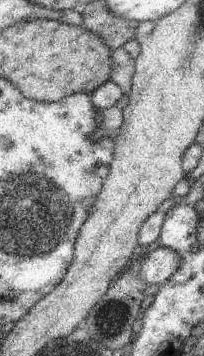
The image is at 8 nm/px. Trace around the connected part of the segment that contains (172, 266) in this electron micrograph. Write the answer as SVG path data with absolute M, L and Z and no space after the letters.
M155 245L140 262L139 276L147 286L161 285L175 274L175 270L179 268L179 262L181 262L179 254Z

